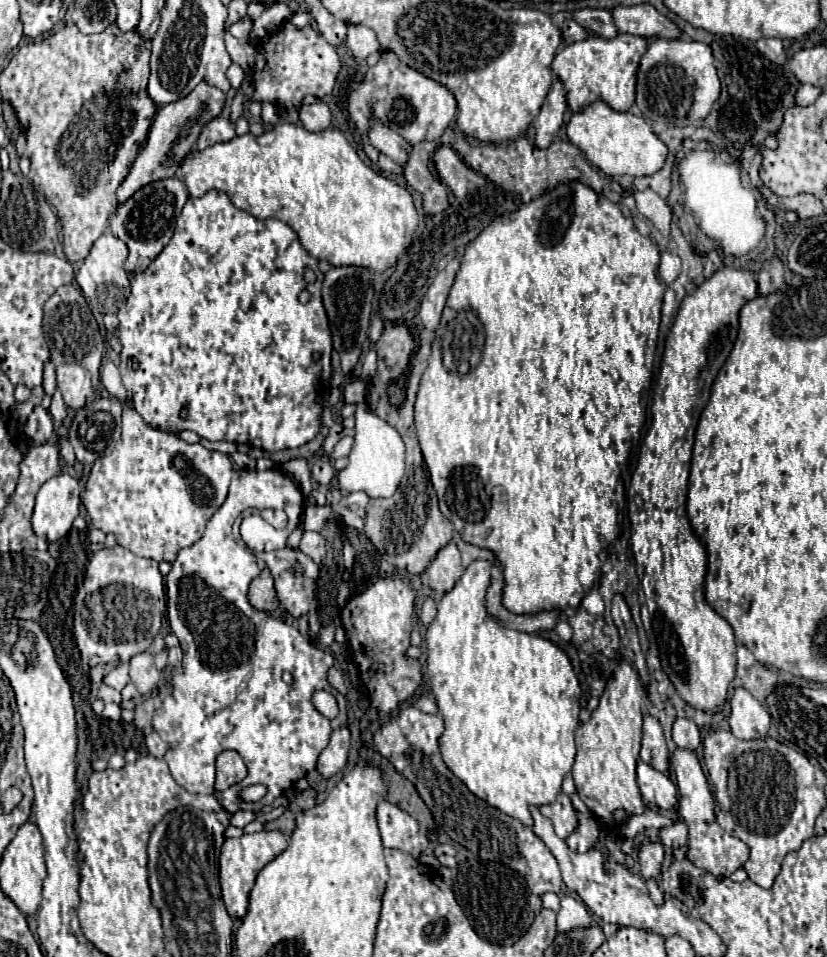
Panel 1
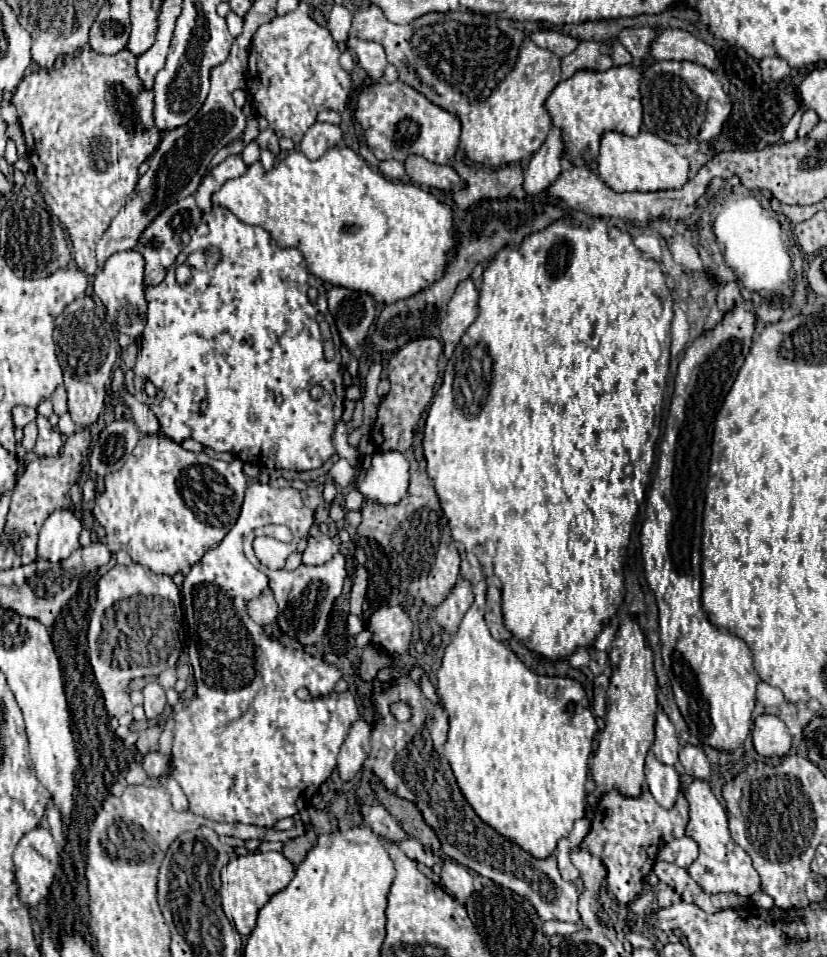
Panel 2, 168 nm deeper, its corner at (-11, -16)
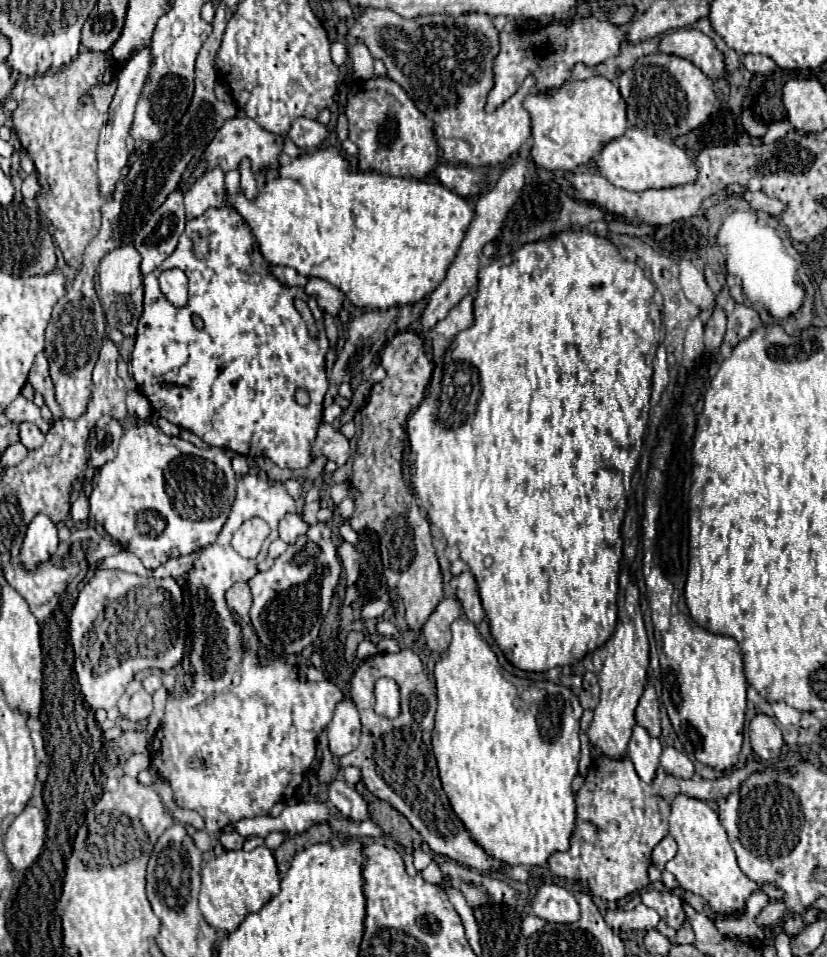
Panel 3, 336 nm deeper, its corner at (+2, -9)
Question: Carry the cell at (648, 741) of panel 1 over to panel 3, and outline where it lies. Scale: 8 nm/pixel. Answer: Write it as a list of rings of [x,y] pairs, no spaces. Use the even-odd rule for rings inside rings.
[[[652,685],[644,689],[644,695],[636,709],[636,721],[640,727],[648,731],[650,737],[660,737],[660,709]]]

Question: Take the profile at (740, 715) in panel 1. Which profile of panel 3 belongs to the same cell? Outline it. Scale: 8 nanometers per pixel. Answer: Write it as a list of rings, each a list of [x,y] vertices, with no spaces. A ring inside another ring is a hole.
[[[758,713],[750,721],[750,745],[764,763],[778,761],[784,741],[782,741],[782,733],[776,727],[774,719],[770,719],[764,713]]]

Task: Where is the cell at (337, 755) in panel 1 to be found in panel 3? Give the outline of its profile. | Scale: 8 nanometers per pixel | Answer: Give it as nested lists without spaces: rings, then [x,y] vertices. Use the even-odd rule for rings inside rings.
[[[352,699],[340,701],[328,725],[328,749],[334,757],[344,757],[356,749],[360,739],[360,717]]]

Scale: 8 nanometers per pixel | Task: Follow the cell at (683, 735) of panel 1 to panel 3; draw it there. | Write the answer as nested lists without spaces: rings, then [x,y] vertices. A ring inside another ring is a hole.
[[[664,747],[660,765],[666,773],[672,773],[674,777],[682,777],[682,779],[694,777],[694,763],[682,751],[678,751],[674,747]]]

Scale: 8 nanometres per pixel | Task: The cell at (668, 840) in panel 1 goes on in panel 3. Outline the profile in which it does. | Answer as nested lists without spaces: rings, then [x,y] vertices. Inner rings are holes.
[[[666,835],[656,847],[654,847],[654,851],[652,851],[652,863],[656,863],[656,865],[666,865],[674,855],[676,855],[676,841],[670,837],[670,835]]]

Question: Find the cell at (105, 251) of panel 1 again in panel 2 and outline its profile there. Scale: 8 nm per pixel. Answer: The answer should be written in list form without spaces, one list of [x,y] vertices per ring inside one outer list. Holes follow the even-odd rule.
[[[125,250],[117,252],[111,258],[107,258],[105,266],[97,270],[95,274],[95,296],[107,306],[107,316],[117,324],[117,330],[121,334],[127,334],[129,338],[137,340],[141,338],[141,332],[147,324],[147,302],[143,294],[143,266],[145,260],[137,250]]]

